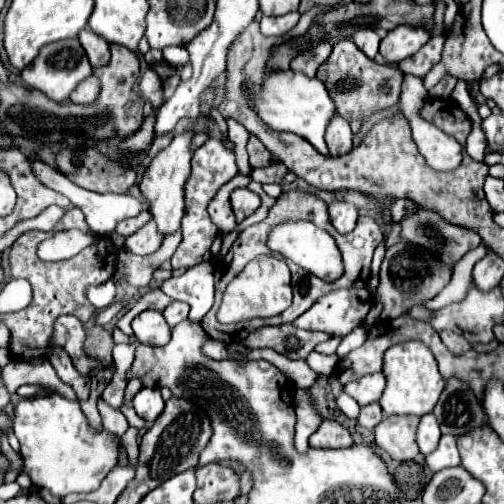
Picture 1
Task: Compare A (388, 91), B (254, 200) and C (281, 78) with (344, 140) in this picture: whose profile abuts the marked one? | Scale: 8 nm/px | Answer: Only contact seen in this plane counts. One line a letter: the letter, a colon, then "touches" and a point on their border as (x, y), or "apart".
A: touches (342, 116)
B: apart
C: touches (325, 136)

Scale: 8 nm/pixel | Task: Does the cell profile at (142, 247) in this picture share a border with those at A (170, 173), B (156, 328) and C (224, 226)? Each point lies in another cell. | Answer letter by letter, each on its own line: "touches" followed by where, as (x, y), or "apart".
A: touches (157, 228)
B: apart
C: apart

